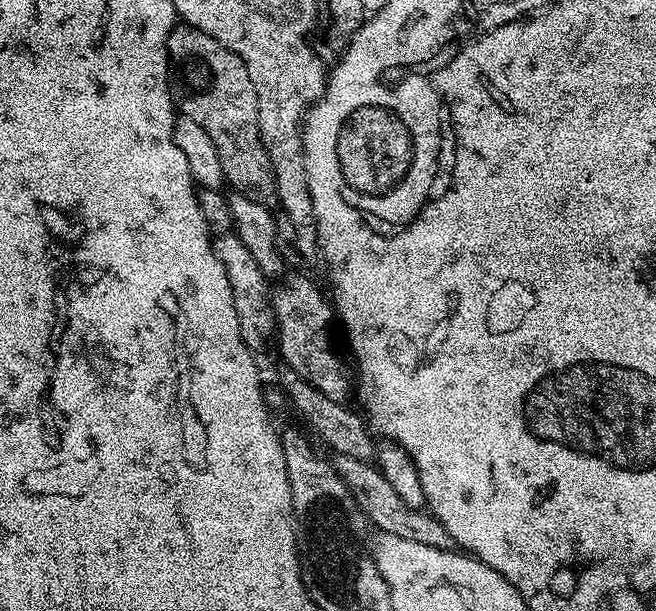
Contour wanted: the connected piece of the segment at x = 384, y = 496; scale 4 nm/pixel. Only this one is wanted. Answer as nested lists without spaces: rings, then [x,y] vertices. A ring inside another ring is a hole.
[[[337,455],[331,457],[330,463],[342,478],[342,482],[346,482],[346,486],[352,492],[352,497],[358,502],[364,515],[368,517],[369,525],[386,534],[398,534],[398,538],[410,538],[410,542],[418,542],[422,546],[447,549],[453,547],[450,534],[446,534],[439,520],[427,511],[406,506],[402,498],[398,498],[398,492],[394,490],[394,486],[386,482],[386,478],[380,473],[375,463]]]

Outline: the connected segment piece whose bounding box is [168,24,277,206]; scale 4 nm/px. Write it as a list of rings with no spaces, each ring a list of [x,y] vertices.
[[[185,24],[177,25],[168,36],[168,59],[175,71],[177,68],[181,78],[188,83],[173,83],[170,88],[179,115],[189,116],[198,122],[198,126],[202,126],[202,130],[206,130],[206,134],[210,134],[210,142],[214,142],[214,150],[218,150],[218,158],[222,158],[227,187],[259,204],[275,205],[274,170],[270,154],[262,142],[262,134],[258,130],[258,94],[254,90],[254,82],[250,82],[250,74],[246,74],[244,60],[205,32]]]

